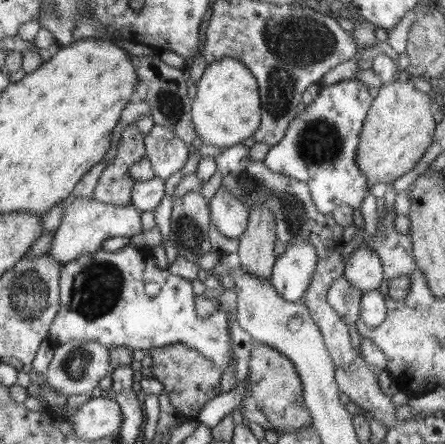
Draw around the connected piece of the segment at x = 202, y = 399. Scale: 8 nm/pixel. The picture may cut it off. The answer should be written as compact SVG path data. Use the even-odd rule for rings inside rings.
M176 343L151 349L152 362L150 372L164 385L164 393L168 395L170 403L185 420L197 417L206 402L218 397L222 392L219 387L221 372L196 349L188 345Z

